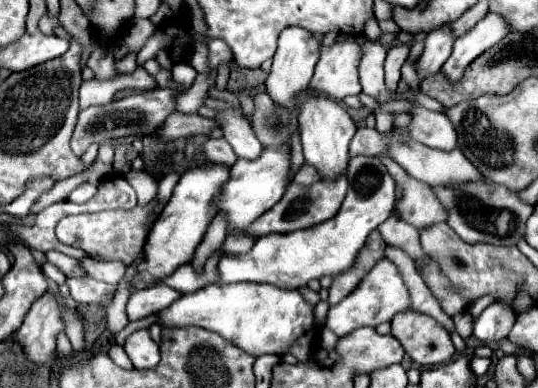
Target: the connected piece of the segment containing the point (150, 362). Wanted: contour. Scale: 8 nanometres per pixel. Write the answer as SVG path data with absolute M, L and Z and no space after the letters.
M149 331L131 333L125 341L125 351L137 369L151 369L161 361L159 345L151 339Z

